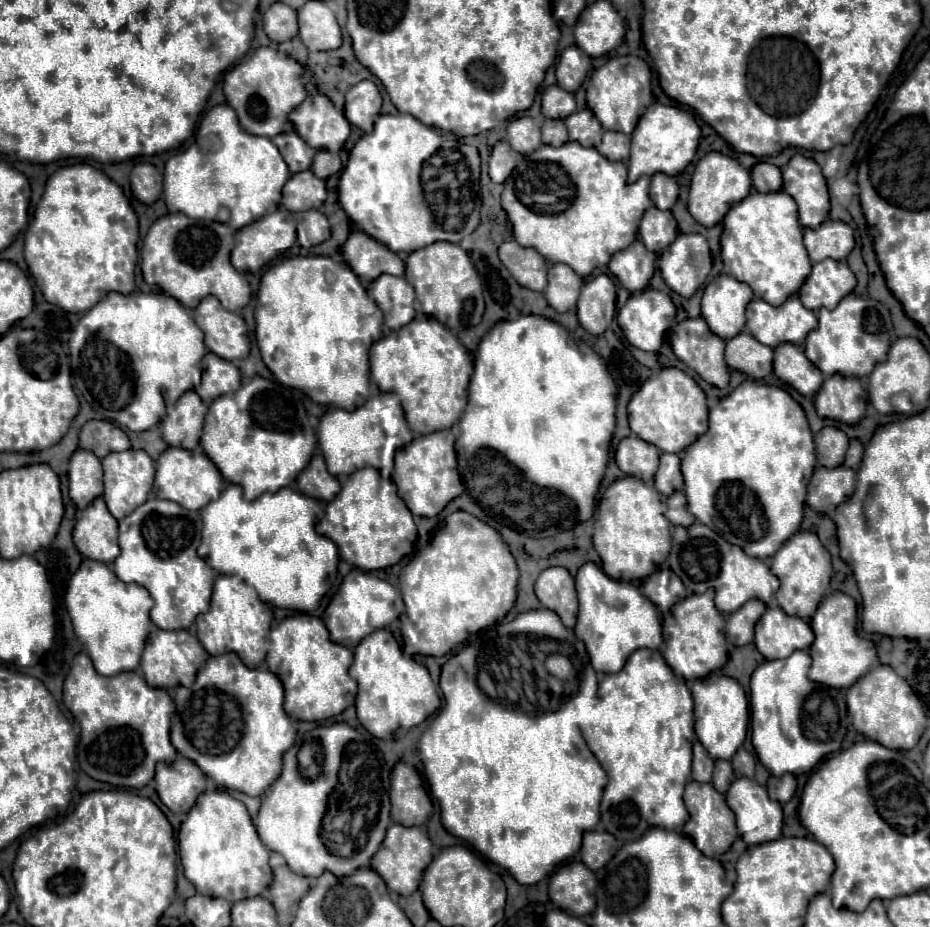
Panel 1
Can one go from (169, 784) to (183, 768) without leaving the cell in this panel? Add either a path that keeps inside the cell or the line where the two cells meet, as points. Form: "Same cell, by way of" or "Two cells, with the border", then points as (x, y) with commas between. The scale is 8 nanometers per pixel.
Same cell, by way of (183, 785), (193, 772)

